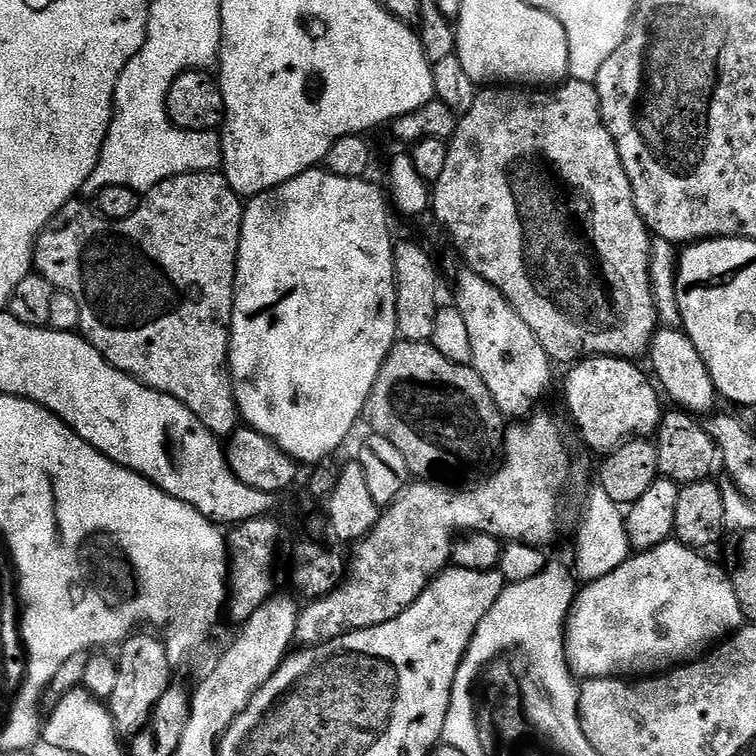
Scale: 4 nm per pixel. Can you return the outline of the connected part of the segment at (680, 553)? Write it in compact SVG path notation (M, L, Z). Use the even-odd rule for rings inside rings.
M673 538L664 544L654 546L648 552L636 552L630 555L628 560L622 562L612 573L592 583L585 583L577 591L576 598L572 601L572 611L569 612L564 625L564 660L572 667L571 675L576 678L602 680L605 678L647 678L653 674L664 674L679 665L701 659L717 642L731 637L732 633L745 623L745 618L738 606L738 598L734 594L734 586L729 573L719 572L704 556L707 555L701 554L695 548L688 548Z

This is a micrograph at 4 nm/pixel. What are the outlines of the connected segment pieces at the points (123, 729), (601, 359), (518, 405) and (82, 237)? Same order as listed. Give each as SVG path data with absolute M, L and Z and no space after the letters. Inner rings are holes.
M140 630L129 635L124 643L119 645L116 669L118 682L114 685L114 694L107 700L108 712L114 718L116 731L121 737L131 738L142 731L152 716L158 698L173 681L174 665L168 661L168 651L163 639L148 630Z
M591 356L589 360L576 361L567 369L564 404L572 415L572 424L581 442L590 451L607 454L625 440L651 437L660 427L661 393L649 373L645 369L644 373L638 365L616 356Z
M463 271L456 276L454 306L462 314L462 318L466 318L466 331L470 333L472 351L470 366L482 378L482 382L486 382L486 390L490 390L501 414L508 418L527 417L533 411L531 408L543 398L544 391L552 380L553 361L548 359L546 350L542 350L542 342L534 338L534 332L526 326L526 322L522 322L522 318L518 318L518 314L504 295L494 286L490 286L490 282L486 282L486 278L482 278L477 272Z
M219 171L187 172L149 188L141 199L138 210L134 210L130 218L107 220L99 216L96 209L83 199L70 201L66 206L62 206L56 217L41 230L36 238L36 250L32 254L32 263L39 276L49 280L57 292L71 294L78 301L79 331L84 339L89 340L103 354L106 362L142 382L147 388L165 392L178 402L182 402L182 406L186 406L186 410L190 410L190 414L198 418L198 422L202 422L202 426L209 428L218 438L231 436L241 423L240 411L236 408L236 395L232 389L232 373L228 370L228 334L232 326L232 299L236 293L236 259L243 217L244 204L241 197L236 195L236 191Z

